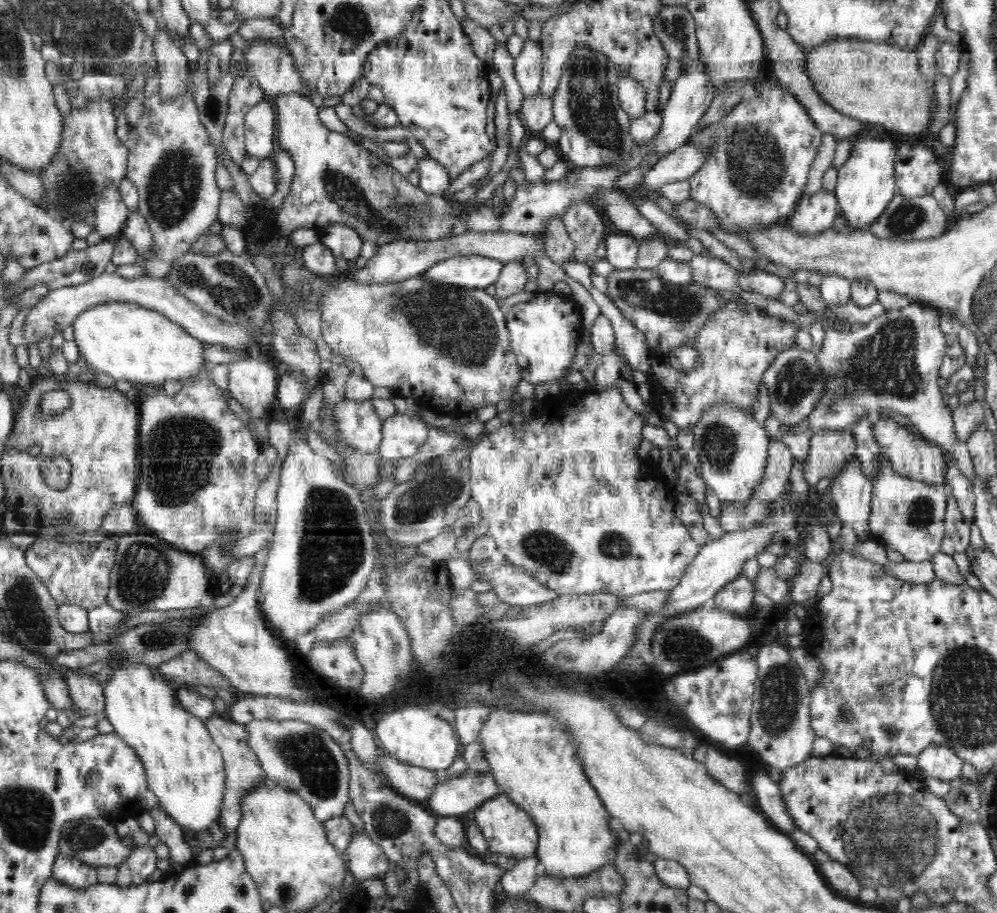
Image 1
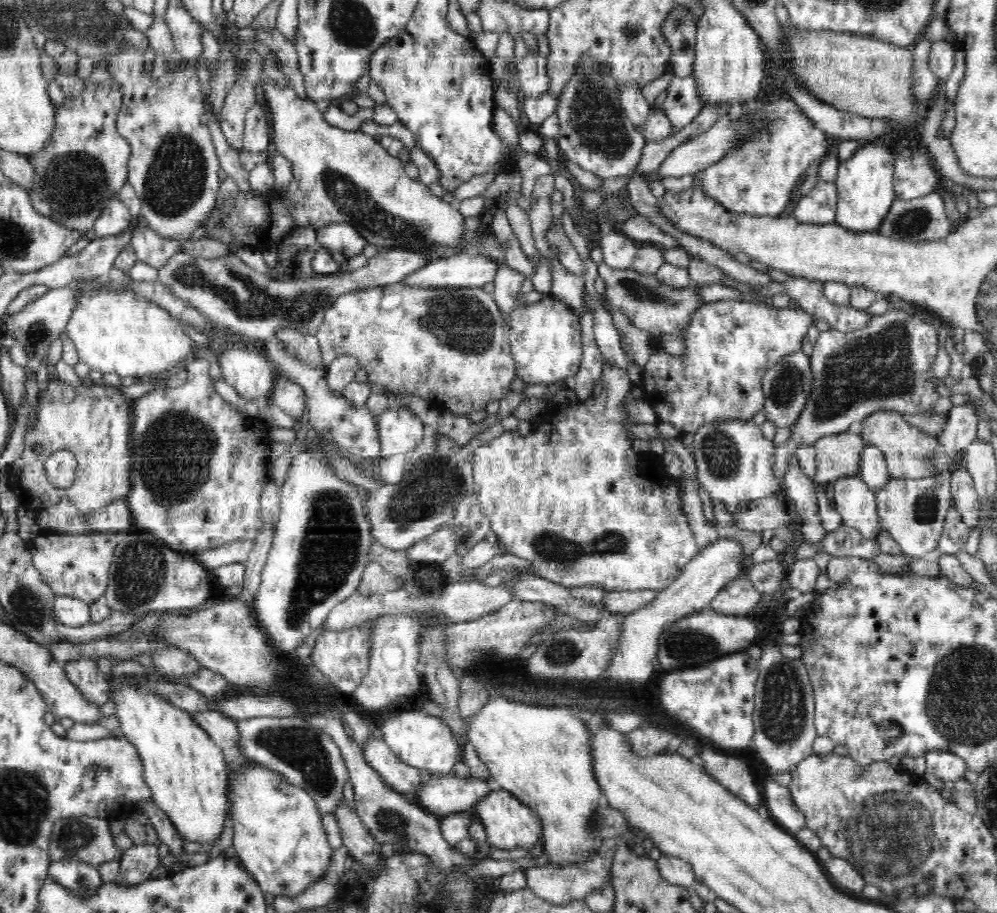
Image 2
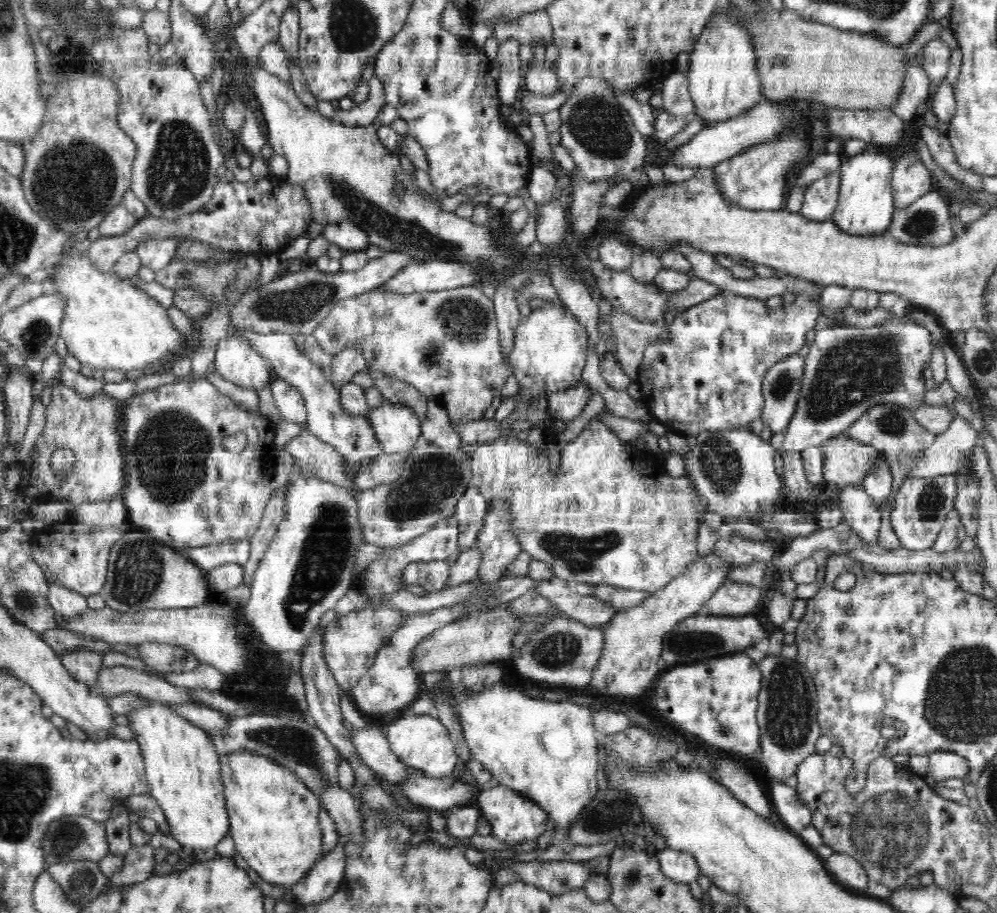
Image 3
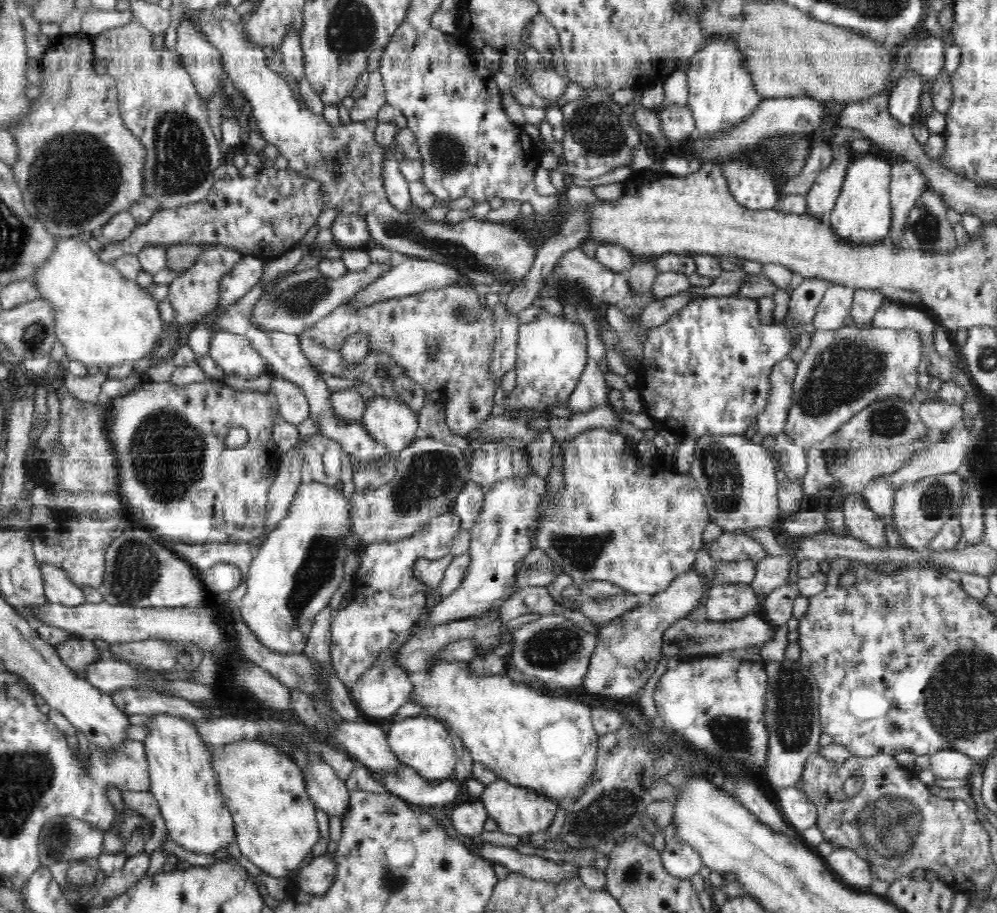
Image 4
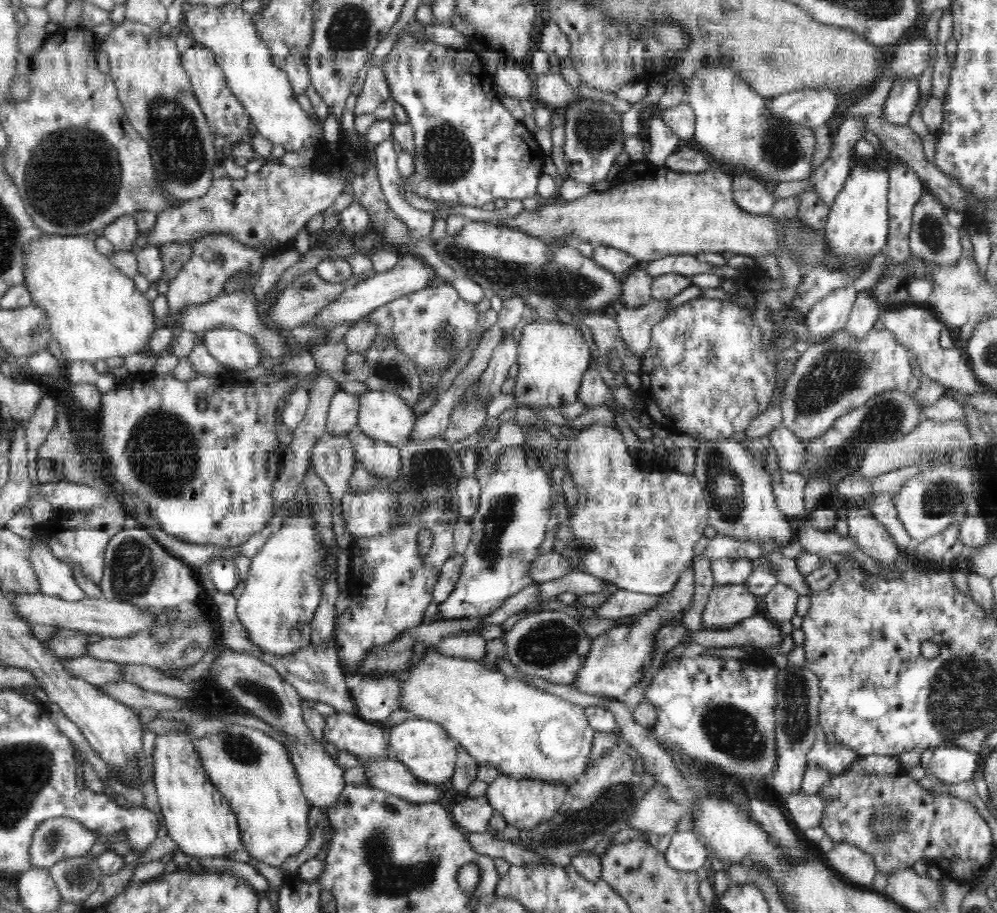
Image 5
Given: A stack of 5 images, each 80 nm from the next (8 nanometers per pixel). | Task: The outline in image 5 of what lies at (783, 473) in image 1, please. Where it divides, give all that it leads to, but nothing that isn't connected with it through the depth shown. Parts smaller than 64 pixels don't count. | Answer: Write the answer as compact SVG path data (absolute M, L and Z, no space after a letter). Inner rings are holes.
M844 329L827 339L810 343L791 366L792 373L783 387L783 424L803 443L824 436L841 416L864 406L880 392L900 390L906 393L912 378L913 360L914 353L885 329L873 329L860 340Z

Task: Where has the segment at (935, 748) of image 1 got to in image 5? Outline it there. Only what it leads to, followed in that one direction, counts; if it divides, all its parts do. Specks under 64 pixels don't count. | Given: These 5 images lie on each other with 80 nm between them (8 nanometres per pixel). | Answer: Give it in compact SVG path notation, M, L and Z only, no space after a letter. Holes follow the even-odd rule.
M946 744L933 751L929 770L944 783L966 782L973 779L979 758L977 752Z

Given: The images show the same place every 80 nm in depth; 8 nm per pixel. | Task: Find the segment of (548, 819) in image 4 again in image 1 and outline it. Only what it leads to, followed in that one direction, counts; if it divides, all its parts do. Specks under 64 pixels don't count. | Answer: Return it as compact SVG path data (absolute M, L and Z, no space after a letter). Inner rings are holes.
M498 794L474 811L475 823L488 841L488 852L510 858L534 856L538 846L538 829L533 817L522 811L506 794Z

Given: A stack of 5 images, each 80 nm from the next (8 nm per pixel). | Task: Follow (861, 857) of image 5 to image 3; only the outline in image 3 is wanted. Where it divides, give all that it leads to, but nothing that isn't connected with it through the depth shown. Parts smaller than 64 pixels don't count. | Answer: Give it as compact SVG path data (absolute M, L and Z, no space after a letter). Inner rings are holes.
M834 853L826 860L832 878L843 888L867 888L869 877L863 866L847 854Z

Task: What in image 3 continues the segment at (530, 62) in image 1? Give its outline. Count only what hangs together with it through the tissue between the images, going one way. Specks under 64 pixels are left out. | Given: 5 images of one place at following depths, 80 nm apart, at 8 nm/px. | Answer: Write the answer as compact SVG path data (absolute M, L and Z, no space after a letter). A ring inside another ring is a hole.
M532 61L523 68L522 83L528 93L552 96L560 92L558 75L541 61Z

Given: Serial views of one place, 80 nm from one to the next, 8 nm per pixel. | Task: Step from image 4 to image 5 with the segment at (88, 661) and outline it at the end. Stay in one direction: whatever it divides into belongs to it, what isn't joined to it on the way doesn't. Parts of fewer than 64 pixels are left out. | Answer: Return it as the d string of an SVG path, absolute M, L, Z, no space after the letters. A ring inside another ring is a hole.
M58 626L54 638L44 642L44 645L48 645L59 659L70 661L86 656L88 642L88 634L72 628Z

